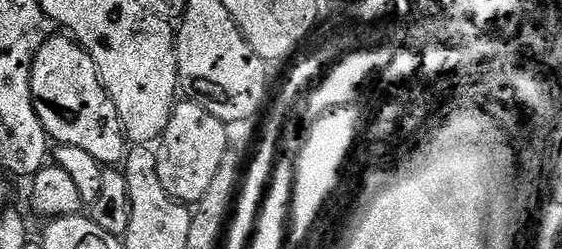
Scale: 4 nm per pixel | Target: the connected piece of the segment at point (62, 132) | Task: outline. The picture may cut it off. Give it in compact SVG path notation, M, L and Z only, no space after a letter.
M69 35L61 36L65 37L46 36L37 52L31 75L35 111L45 132L57 145L80 147L102 167L120 166L127 152L125 128L121 126L115 103L101 82L97 61L80 41Z

